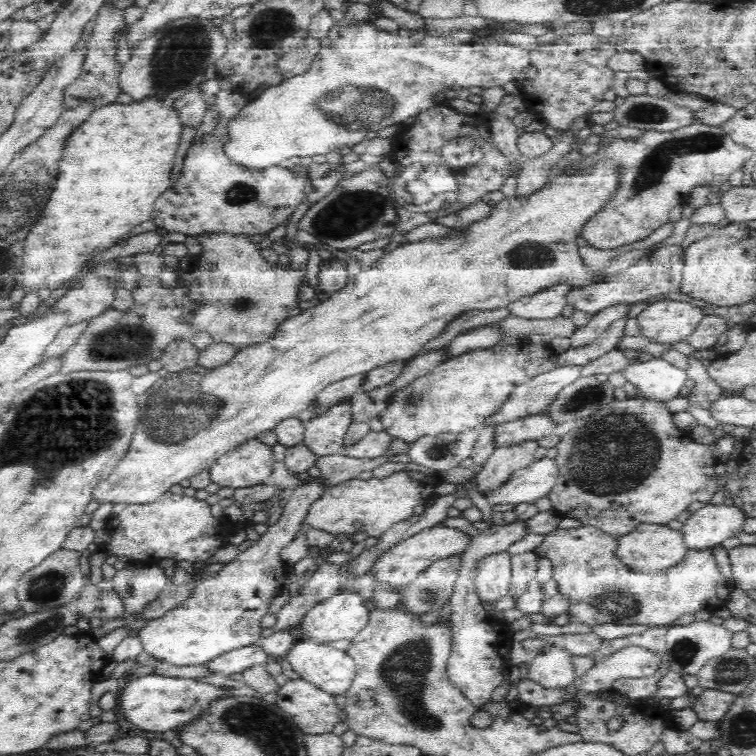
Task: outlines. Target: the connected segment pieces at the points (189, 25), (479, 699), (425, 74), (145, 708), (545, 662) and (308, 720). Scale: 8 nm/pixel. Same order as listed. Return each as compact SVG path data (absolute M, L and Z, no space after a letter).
M188 17L178 19L165 24L153 35L141 40L140 44L131 52L130 59L123 64L119 85L122 92L130 94L134 103L145 98L154 98L166 108L171 108L186 93L196 90L198 86L206 81L204 72L210 64L215 64L218 58L223 57L227 49L227 38L222 35L219 28L211 20L200 17Z
M520 521L509 525L493 525L488 530L470 537L467 547L461 554L462 564L459 568L459 577L455 582L448 607L449 614L445 620L451 632L452 644L447 673L449 680L460 688L472 704L487 703L495 688L504 684L506 674L511 672L509 656L513 645L509 625L500 619L496 624L490 613L482 606L482 600L477 595L474 576L479 562L485 556L507 550L528 533L524 522Z
M364 22L354 25L346 25L337 23L334 25L326 38L320 40L320 48L316 54L316 58L312 61L310 68L302 74L293 76L292 78L283 79L283 81L275 87L264 89L257 99L249 100L249 103L242 109L240 116L232 122L227 123L229 131L230 143L226 145L226 153L230 159L238 163L242 163L248 167L266 169L279 164L281 161L290 159L291 157L313 157L315 155L326 155L333 151L339 151L343 148L352 148L362 139L369 138L382 128L401 124L404 120L412 118L431 108L442 105L438 100L438 94L444 94L446 90L451 88L468 88L470 86L480 86L480 88L498 88L509 82L520 80L520 72L524 66L528 66L530 62L531 51L506 43L499 37L482 36L480 42L460 43L453 40L450 36L430 36L426 35L421 41L416 41L412 37L402 37L398 32L389 32L388 30L379 30L374 23Z
M144 675L131 679L123 687L122 694L118 697L120 714L128 722L146 733L166 732L170 729L179 729L188 720L194 720L208 702L220 696L231 696L236 692L230 688L220 688L209 683L200 683L193 679L179 677L166 677L163 675Z
M560 647L538 655L527 665L529 679L545 690L566 690L577 679L571 657L567 650Z
M290 679L279 687L276 703L304 735L332 733L340 721L335 698L307 680Z

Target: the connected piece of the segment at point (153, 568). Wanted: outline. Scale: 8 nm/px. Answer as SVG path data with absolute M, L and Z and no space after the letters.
M146 564L138 569L121 569L113 577L113 588L118 591L118 594L124 599L125 610L142 610L146 602L158 598L162 589L170 584L168 576L164 568L158 565Z

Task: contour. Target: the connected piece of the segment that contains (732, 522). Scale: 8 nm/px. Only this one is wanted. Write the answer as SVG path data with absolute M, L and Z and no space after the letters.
M727 502L722 505L706 504L683 522L680 531L682 543L688 550L706 550L721 545L726 538L738 536L746 515L742 509Z

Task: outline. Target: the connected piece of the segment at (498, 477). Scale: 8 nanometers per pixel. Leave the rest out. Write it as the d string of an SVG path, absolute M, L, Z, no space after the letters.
M535 439L494 449L486 462L477 469L478 489L496 488L508 480L515 470L530 466L535 461L534 453L538 447L540 444Z

